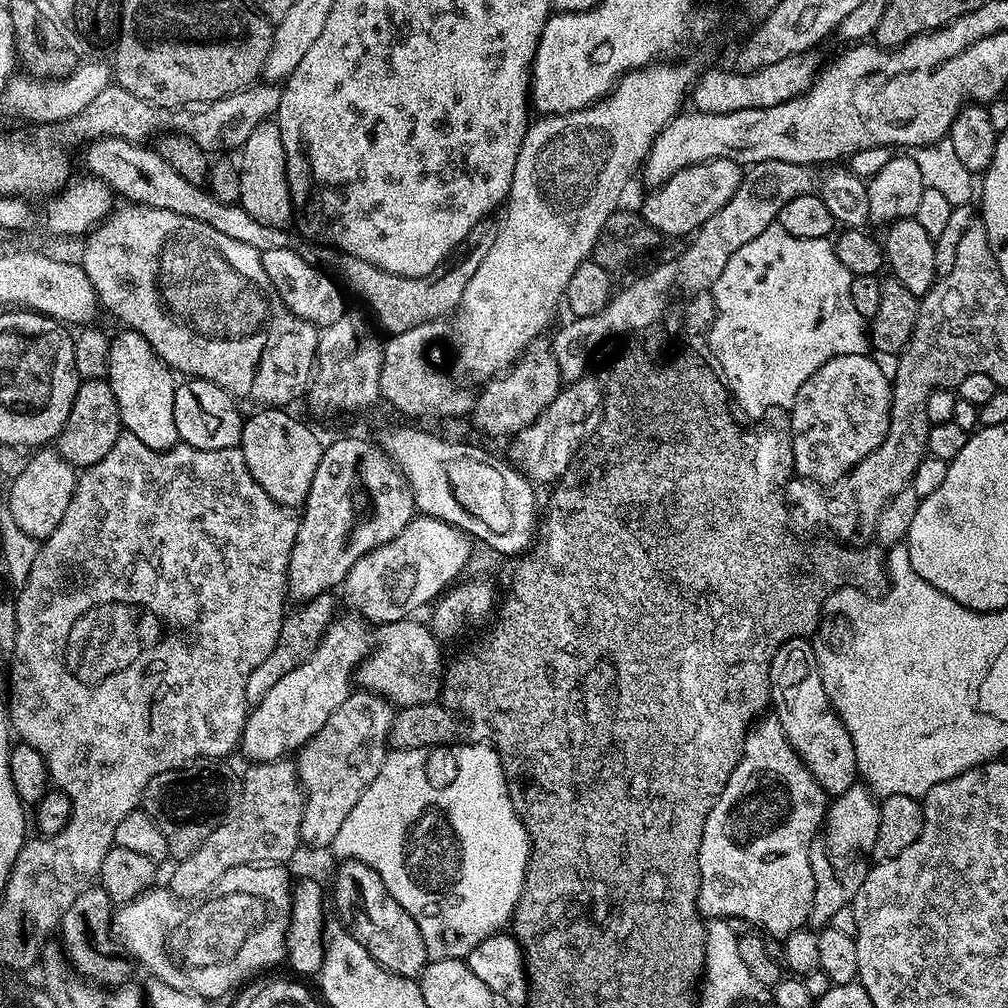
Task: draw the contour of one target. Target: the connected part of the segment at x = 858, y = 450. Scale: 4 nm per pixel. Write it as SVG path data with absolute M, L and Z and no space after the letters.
M842 355L836 356L831 359L830 362L826 362L818 370L807 378L806 382L799 387L798 393L794 398L794 406L792 406L788 412L790 416L790 434L792 436L792 460L790 456L790 462L794 464L796 470L795 475L799 479L818 481L820 484L832 484L834 481L838 481L843 476L847 476L851 472L852 468L874 450L882 444L886 431L889 429L889 414L892 409L892 386L891 379L888 374L882 370L881 366L874 360L871 355Z

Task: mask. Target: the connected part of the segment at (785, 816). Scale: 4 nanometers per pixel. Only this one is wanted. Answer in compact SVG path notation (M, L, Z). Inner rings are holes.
M768 714L757 719L748 729L744 752L718 802L714 802L702 830L698 850L700 889L696 899L701 917L742 918L753 929L777 938L789 936L805 927L816 889L814 874L810 870L810 846L821 831L829 803L828 793L822 790L814 774L810 774L800 755L792 749L775 715Z

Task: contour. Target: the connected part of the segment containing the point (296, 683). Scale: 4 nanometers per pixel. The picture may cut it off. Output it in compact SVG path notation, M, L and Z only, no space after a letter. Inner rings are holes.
M355 614L347 615L337 615L333 618L324 632L324 637L318 642L316 649L308 655L306 662L290 670L290 674L285 674L270 689L270 694L266 694L266 698L262 698L262 702L249 711L248 721L244 724L238 745L239 751L241 753L244 751L249 756L247 758L249 761L278 760L303 748L314 734L318 734L318 730L322 730L322 726L326 726L326 718L330 718L330 714L334 714L334 710L338 710L338 706L342 706L342 702L346 702L346 698L352 695L356 670L372 651L374 640L370 632L368 636L369 625L361 617Z

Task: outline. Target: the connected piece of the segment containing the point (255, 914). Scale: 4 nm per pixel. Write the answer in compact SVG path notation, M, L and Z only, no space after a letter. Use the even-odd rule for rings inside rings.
M276 862L234 866L234 870L226 870L226 874L222 874L222 878L214 885L212 891L209 892L207 896L194 900L181 900L179 896L175 896L167 887L153 886L138 898L134 898L128 904L121 904L115 909L112 918L113 937L118 941L119 947L123 949L139 967L141 964L141 966L149 972L147 975L151 977L151 979L166 982L166 986L174 986L174 990L193 992L198 998L203 998L209 1002L215 1001L215 996L224 996L228 991L231 993L233 990L239 989L249 978L260 974L255 974L255 972L260 972L263 968L268 968L271 964L278 963L279 960L281 963L281 961L285 959L284 938L288 933L288 914L292 906L293 885L290 883L290 880L288 884L288 872L284 868L287 867L281 866Z

